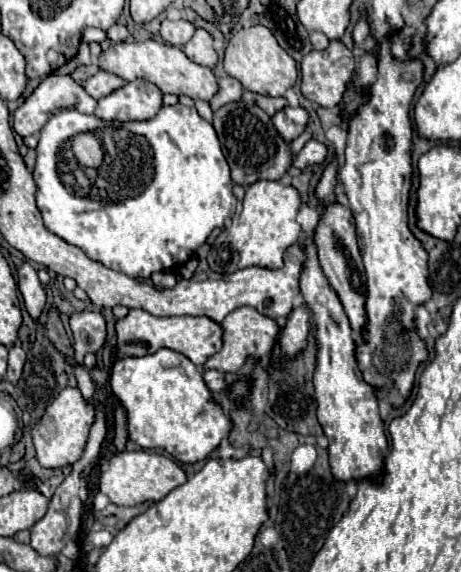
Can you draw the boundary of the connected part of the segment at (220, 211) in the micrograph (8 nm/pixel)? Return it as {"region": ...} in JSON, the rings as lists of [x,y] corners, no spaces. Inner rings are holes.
{"region":[[[182,104],[162,106],[154,118],[142,122],[108,122],[68,108],[52,116],[38,132],[32,176],[36,184],[36,206],[42,212],[44,226],[68,244],[84,250],[88,258],[130,278],[150,278],[152,272],[186,264],[210,232],[234,216],[236,208],[230,168],[220,150],[214,126],[200,118],[196,108]],[[90,128],[96,128],[94,132],[104,150],[104,162],[98,170],[80,166],[70,150],[70,138]]]}

